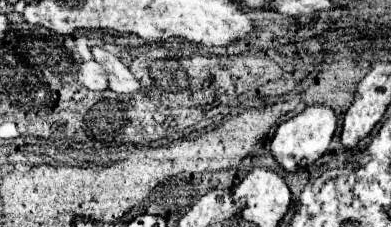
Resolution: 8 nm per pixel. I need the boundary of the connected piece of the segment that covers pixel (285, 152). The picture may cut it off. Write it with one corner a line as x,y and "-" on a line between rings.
327,106
305,108
299,116
279,124
279,128
275,130
275,136
271,140
271,156
287,172
305,170
305,168
313,166
313,162
317,162
325,154
325,150
335,134
335,128
337,128
337,116
333,114
331,108
327,108

